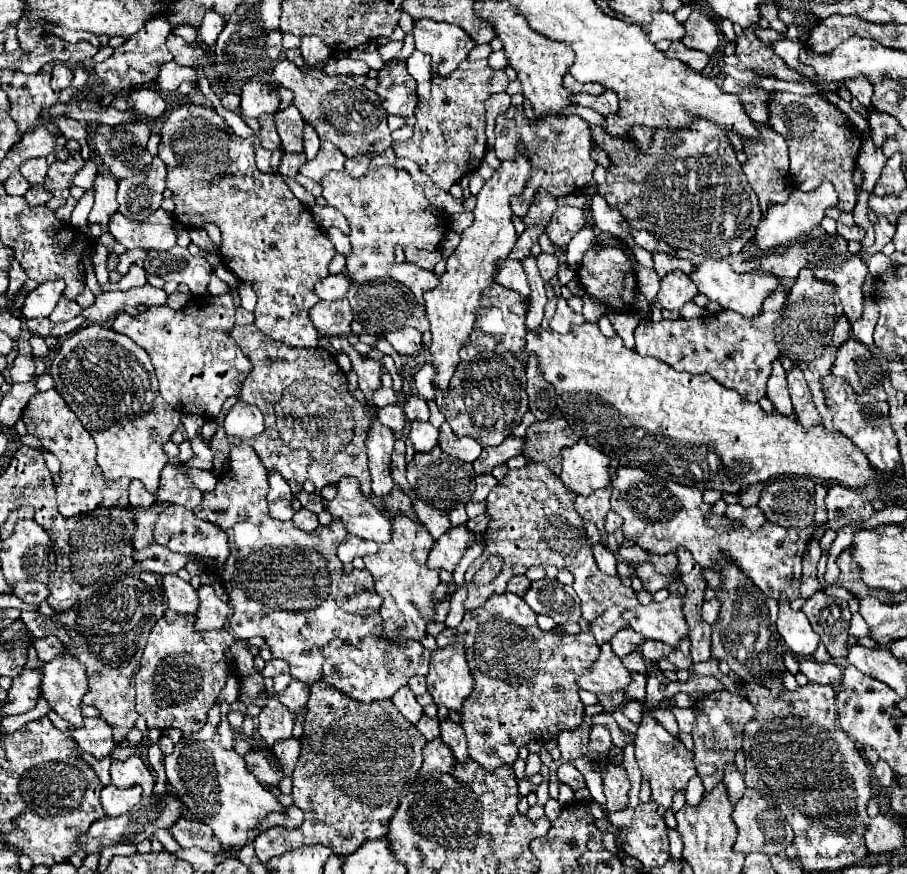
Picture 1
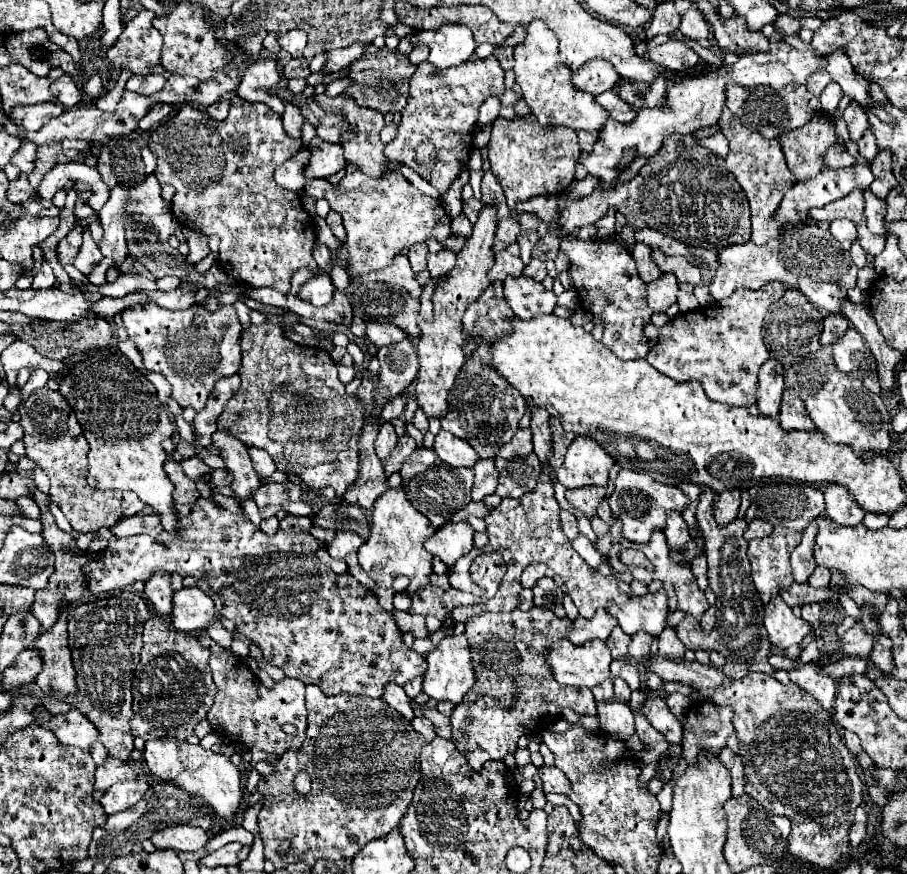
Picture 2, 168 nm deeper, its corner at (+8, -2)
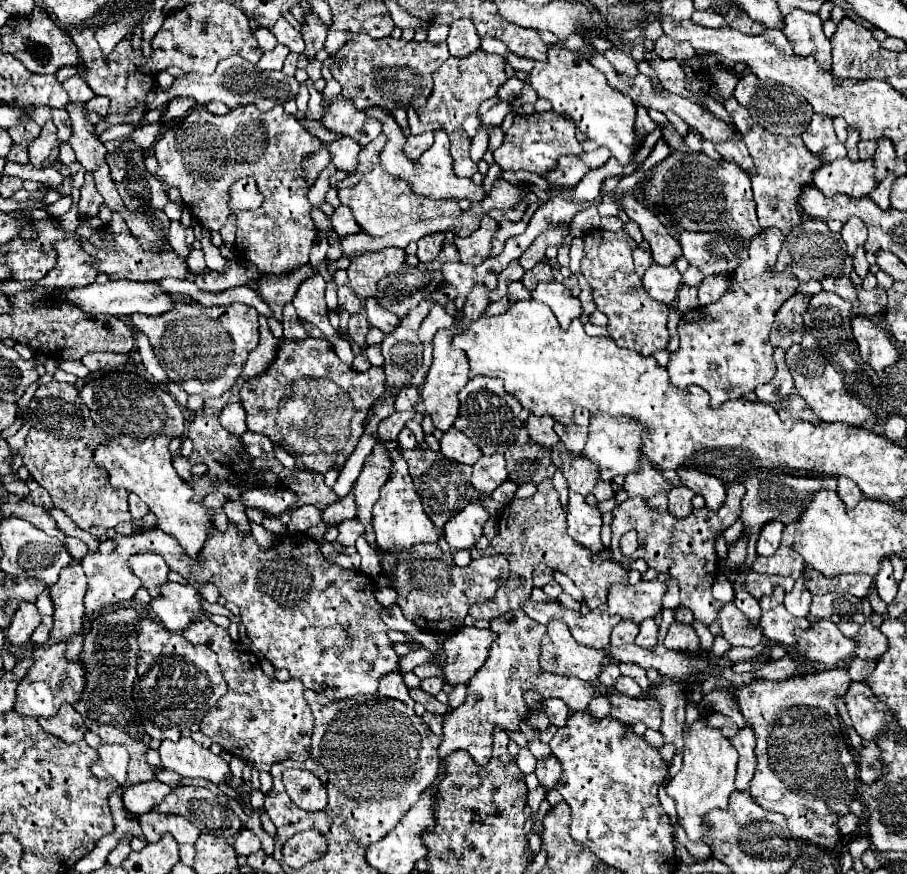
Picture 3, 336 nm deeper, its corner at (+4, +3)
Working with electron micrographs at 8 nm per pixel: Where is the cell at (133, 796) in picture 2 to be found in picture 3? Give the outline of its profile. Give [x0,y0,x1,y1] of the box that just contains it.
[124,780,172,814]

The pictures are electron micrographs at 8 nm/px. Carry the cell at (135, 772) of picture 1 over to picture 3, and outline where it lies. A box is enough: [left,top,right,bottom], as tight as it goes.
[90,744,128,784]

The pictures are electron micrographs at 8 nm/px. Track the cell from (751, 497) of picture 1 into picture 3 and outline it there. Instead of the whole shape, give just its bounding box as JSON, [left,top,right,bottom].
[612,482,744,624]

